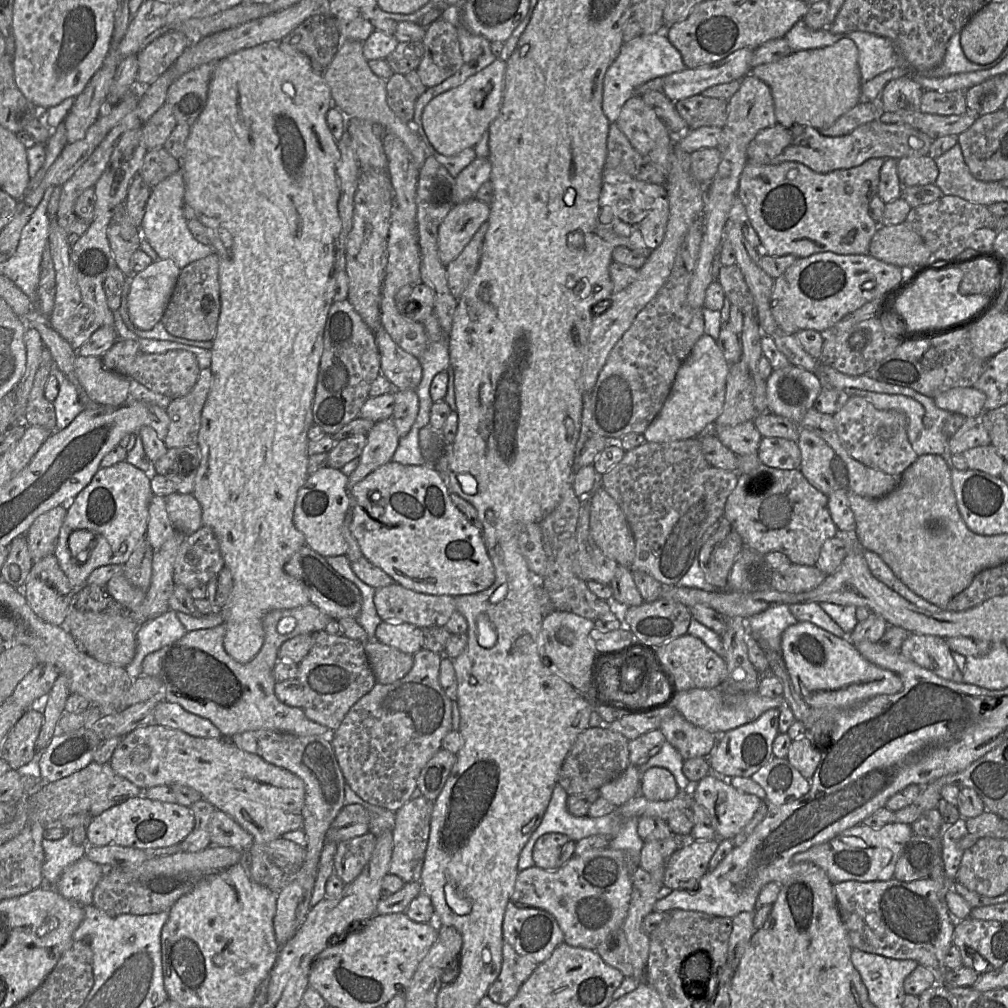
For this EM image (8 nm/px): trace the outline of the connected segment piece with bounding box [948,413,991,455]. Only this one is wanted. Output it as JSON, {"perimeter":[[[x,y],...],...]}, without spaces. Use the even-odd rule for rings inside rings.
{"perimeter":[[[983,413],[973,418],[966,418],[963,425],[948,440],[949,454],[962,454],[978,446],[991,444],[991,437],[983,424]]]}

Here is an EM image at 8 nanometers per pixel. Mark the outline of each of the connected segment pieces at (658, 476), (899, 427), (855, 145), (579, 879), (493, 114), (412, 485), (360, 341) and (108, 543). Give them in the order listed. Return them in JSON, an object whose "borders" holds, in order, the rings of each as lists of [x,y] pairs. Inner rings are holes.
{"borders":[[[[700,437],[670,442],[646,442],[625,452],[622,460],[601,476],[601,486],[623,511],[635,540],[631,571],[643,571],[663,586],[676,586],[694,561],[695,548],[705,531],[724,514],[738,474],[709,464],[704,458]]],[[[851,395],[834,415],[841,444],[861,464],[886,474],[901,476],[918,458],[907,436],[907,418],[896,410],[879,410],[864,398]]],[[[878,119],[863,124],[849,134],[839,137],[822,135],[807,125],[785,128],[779,124],[757,134],[747,148],[748,163],[777,165],[783,162],[799,162],[816,173],[857,167],[871,158],[894,158],[928,155],[934,139],[906,124],[887,124]]],[[[608,846],[574,855],[555,870],[533,866],[519,871],[510,900],[517,906],[542,909],[553,915],[565,944],[595,950],[611,933],[622,929],[632,890],[626,854]]],[[[497,58],[462,85],[434,97],[422,113],[422,128],[431,147],[445,156],[473,148],[498,116],[503,99],[506,61]]],[[[391,461],[386,463],[364,479],[356,483],[349,491],[350,512],[352,521],[350,531],[357,541],[363,556],[373,565],[377,566],[388,574],[393,582],[409,590],[429,595],[466,595],[474,594],[488,589],[495,581],[495,570],[488,555],[482,533],[479,528],[472,525],[465,515],[461,513],[451,500],[448,487],[441,475],[434,469],[434,466],[403,465]]],[[[348,300],[334,301],[329,309],[323,333],[315,395],[312,402],[313,425],[333,435],[359,418],[369,396],[371,383],[381,375],[380,354],[374,332],[366,325]]],[[[122,461],[100,468],[91,482],[67,506],[67,514],[61,526],[54,555],[70,584],[76,590],[86,584],[89,575],[98,567],[124,565],[136,547],[146,537],[149,520],[149,504],[154,493],[151,475],[134,465]],[[76,530],[88,530],[94,536],[92,547],[85,559],[73,557],[68,539]]]]}

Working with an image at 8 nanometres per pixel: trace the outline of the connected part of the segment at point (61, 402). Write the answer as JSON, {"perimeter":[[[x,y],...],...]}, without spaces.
{"perimeter":[[[53,364],[50,367],[50,375],[58,381],[59,391],[56,399],[52,402],[55,409],[55,431],[61,431],[68,427],[71,422],[85,410],[80,402],[77,387]]]}

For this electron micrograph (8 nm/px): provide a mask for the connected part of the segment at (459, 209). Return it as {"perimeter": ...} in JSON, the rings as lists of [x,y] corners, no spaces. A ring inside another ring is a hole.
{"perimeter":[[[477,199],[455,204],[438,229],[438,256],[447,266],[456,259],[490,215],[490,206]]]}

